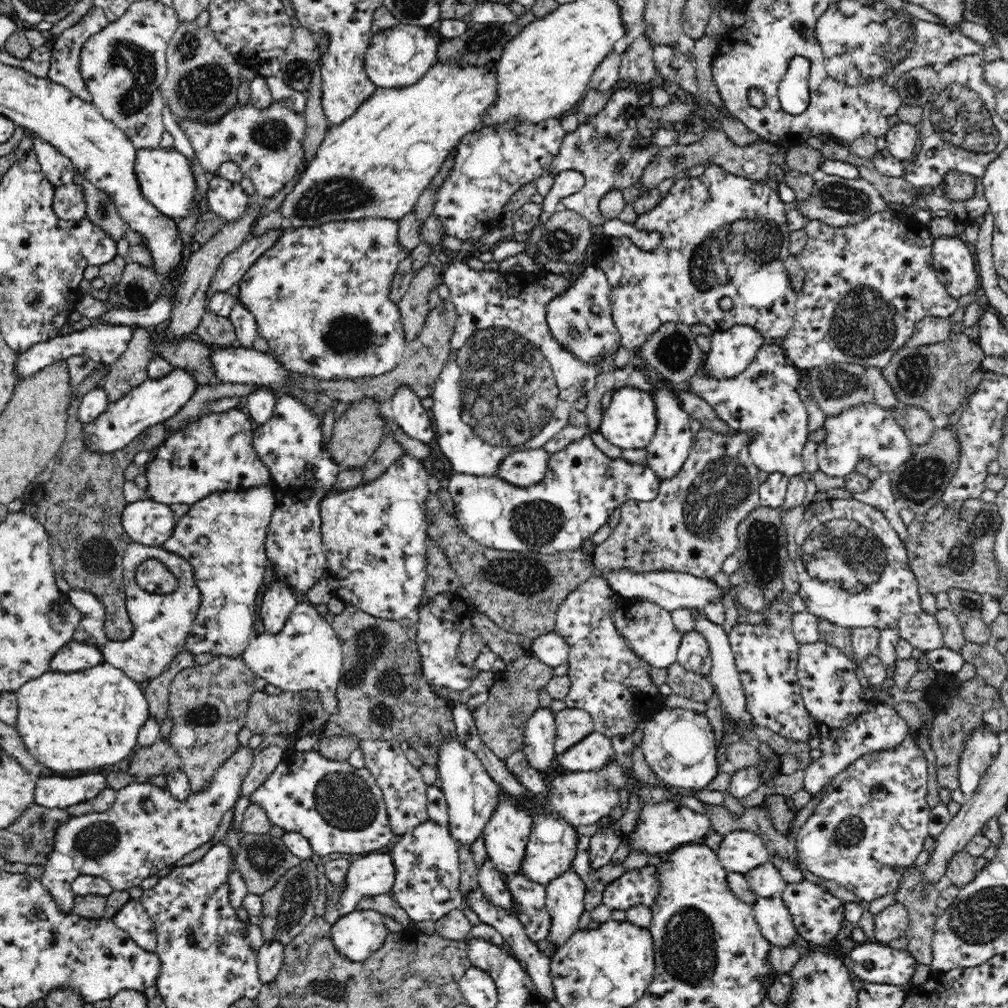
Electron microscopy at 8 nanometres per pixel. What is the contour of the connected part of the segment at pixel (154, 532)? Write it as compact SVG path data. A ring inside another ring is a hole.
M140 499L126 504L122 512L124 531L132 543L161 546L172 536L177 519L170 505Z

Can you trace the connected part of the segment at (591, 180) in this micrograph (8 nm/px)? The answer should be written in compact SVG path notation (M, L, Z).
M651 86L620 87L611 94L605 108L596 116L592 116L588 123L580 124L574 133L565 134L560 151L547 169L553 176L562 170L577 170L585 177L585 186L562 201L565 208L582 215L592 226L602 226L604 234L608 236L629 238L637 248L644 251L654 251L661 243L661 236L657 232L646 232L632 225L624 225L616 219L607 219L600 215L598 204L600 200L615 189L625 189L641 181L644 167L658 156L660 147L652 142L652 138L642 138L638 133L638 118L641 106L638 105L639 96L650 93Z

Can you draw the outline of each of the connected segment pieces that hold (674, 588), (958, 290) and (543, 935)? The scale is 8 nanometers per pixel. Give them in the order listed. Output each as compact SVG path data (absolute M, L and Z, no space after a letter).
M612 570L608 574L601 574L610 588L618 594L621 601L640 599L653 604L658 604L661 608L670 613L679 609L694 610L698 608L703 611L710 602L716 598L722 600L722 589L711 579L697 577L687 572L652 570L652 572L632 572L631 570Z
M936 237L932 246L932 265L950 296L966 296L980 285L973 256L963 237Z
M521 872L514 875L510 874L506 880L508 889L516 901L518 907L518 920L524 925L526 934L536 943L540 940L547 940L550 934L550 924L552 917L546 908L546 886L530 881Z

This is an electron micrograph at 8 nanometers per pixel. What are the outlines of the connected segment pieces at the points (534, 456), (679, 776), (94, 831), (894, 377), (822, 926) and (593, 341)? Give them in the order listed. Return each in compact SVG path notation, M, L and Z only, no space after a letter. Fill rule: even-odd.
M543 448L511 452L498 465L497 476L518 487L542 480L550 454Z
M685 708L658 710L645 721L640 748L650 769L668 787L702 790L720 772L716 766L714 731L704 713Z
M243 747L232 754L208 785L192 792L186 800L176 800L168 788L148 781L133 782L118 790L114 804L106 812L94 811L70 816L55 830L53 851L47 856L40 880L56 901L62 914L70 914L75 894L71 885L82 875L101 876L113 891L140 887L144 878L174 864L192 850L210 841L228 809L239 799L240 785L253 763L253 750Z
M958 332L955 337L941 343L912 348L905 346L893 354L881 372L898 401L924 409L934 418L943 414L951 415L965 402L970 374L982 367L983 356L980 346L971 342L967 334Z
M805 880L802 883L789 883L780 898L788 908L788 914L792 915L797 934L802 936L808 945L825 948L842 928L842 920L845 919L845 903L834 897L828 889L814 882Z
M587 266L581 275L577 278L577 280L568 288L568 290L564 290L564 292L560 292L556 298L553 298L548 302L546 306L546 322L548 323L548 328L550 329L550 333L552 333L552 337L556 339L556 341L560 342L560 345L564 345L566 349L570 349L570 353L574 353L574 356L578 357L578 359L586 362L586 363L595 363L596 361L602 361L602 367L604 367L604 371L608 370L607 366L603 366L603 362L605 361L605 357L612 352L616 352L617 348L620 344L620 335L618 334L618 329L616 328L614 319L612 318L612 309L610 302L610 293L611 286L608 282L608 277L606 277L606 273L602 271L598 266Z

